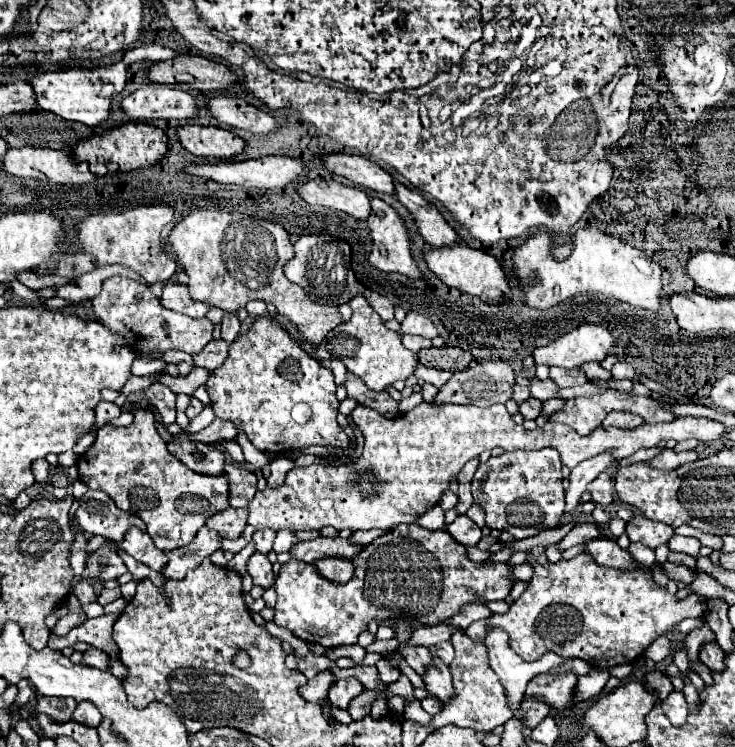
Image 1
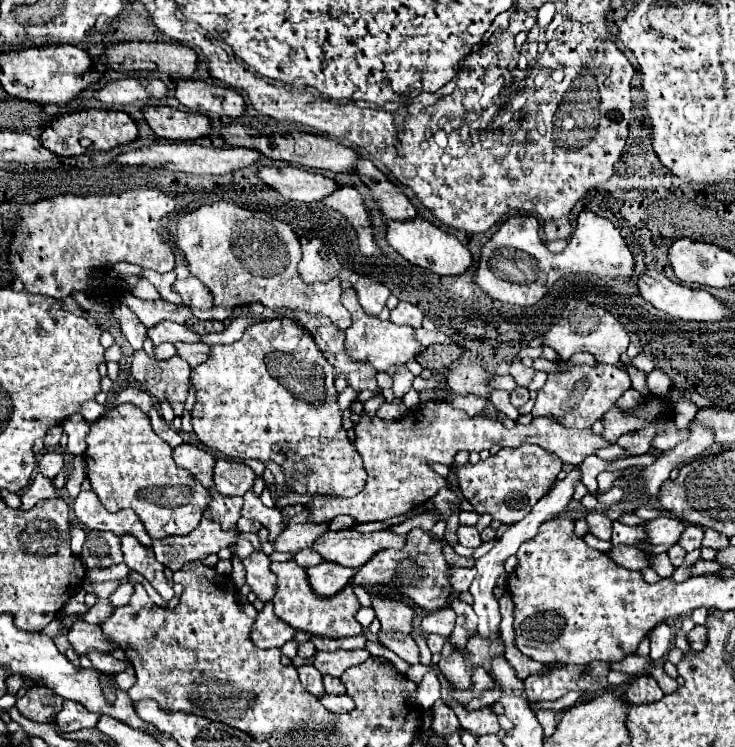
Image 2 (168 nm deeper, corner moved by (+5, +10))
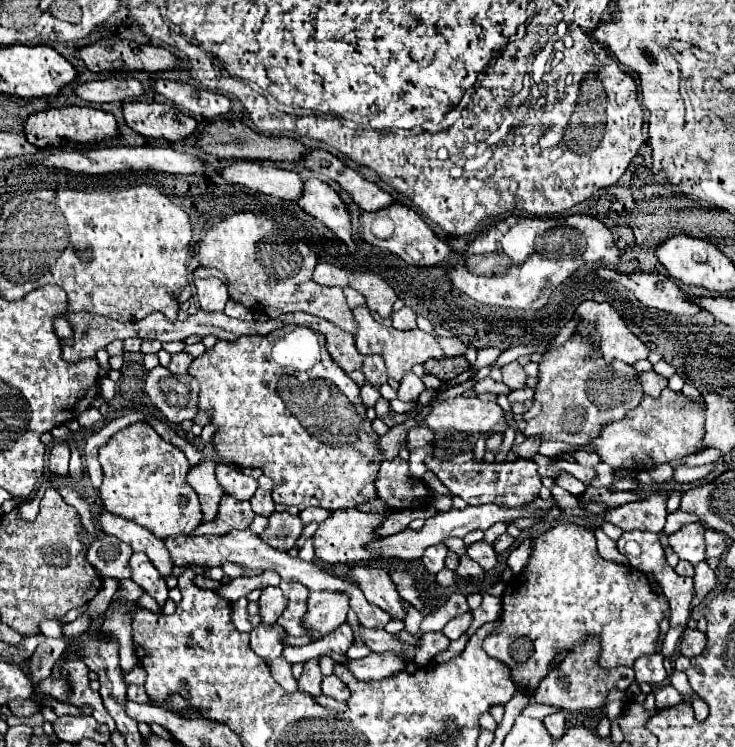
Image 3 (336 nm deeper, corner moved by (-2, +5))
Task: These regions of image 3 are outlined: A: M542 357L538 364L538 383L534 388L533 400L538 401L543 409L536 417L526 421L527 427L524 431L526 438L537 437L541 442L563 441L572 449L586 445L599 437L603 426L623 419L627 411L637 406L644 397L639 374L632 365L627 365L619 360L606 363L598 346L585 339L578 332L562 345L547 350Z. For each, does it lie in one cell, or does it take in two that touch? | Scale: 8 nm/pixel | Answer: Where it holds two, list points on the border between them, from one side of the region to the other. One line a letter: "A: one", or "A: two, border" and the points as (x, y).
A: one

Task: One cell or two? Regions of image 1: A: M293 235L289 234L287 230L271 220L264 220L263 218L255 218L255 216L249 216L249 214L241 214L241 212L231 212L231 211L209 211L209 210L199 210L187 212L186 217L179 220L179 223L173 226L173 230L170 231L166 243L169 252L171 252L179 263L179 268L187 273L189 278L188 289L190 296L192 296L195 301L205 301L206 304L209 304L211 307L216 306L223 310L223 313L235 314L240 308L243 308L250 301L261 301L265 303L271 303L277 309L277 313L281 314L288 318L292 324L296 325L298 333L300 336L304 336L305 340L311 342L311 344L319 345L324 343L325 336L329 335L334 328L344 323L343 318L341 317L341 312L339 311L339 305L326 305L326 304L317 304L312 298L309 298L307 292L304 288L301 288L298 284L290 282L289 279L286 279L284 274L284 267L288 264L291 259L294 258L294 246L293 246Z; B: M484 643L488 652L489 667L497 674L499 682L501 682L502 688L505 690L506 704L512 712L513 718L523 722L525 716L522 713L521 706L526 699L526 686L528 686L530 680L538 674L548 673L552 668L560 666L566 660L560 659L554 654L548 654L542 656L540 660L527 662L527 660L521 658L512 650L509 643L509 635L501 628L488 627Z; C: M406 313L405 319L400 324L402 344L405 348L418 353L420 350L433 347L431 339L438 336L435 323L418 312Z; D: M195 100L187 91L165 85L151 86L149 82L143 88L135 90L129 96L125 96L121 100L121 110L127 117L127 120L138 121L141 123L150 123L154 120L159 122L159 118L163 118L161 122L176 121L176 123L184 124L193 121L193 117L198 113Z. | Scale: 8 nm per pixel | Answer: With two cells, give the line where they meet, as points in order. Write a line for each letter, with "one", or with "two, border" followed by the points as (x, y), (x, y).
A: one
B: one
C: two, border (402, 335), (415, 334), (430, 339)
D: one

